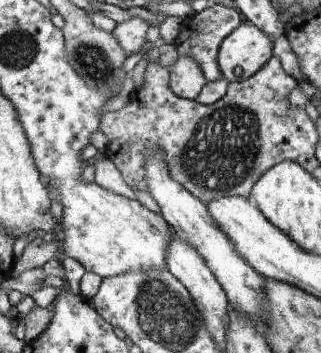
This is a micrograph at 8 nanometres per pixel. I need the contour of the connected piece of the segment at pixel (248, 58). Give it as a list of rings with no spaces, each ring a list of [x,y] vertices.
[[[244,21],[220,45],[218,62],[223,78],[232,83],[255,76],[274,55],[272,37]]]

